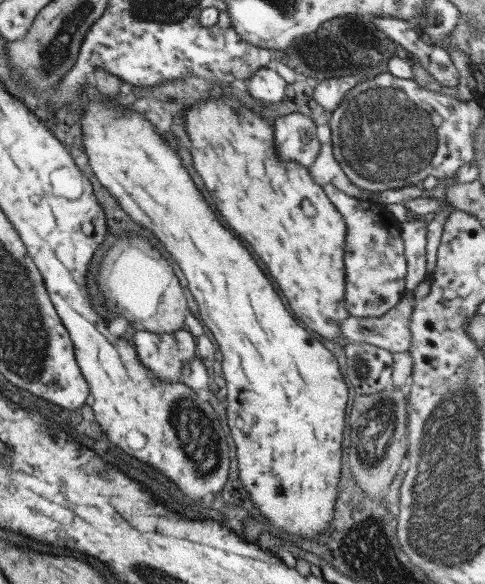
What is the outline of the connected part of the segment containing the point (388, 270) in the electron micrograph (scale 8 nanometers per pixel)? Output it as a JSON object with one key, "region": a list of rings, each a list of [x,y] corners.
{"region":[[[323,186],[325,196],[333,206],[343,214],[347,232],[345,232],[345,308],[349,318],[381,318],[391,308],[399,304],[405,292],[405,246],[401,240],[401,222],[397,222],[389,212],[373,202],[363,198],[347,196],[335,186]]]}

